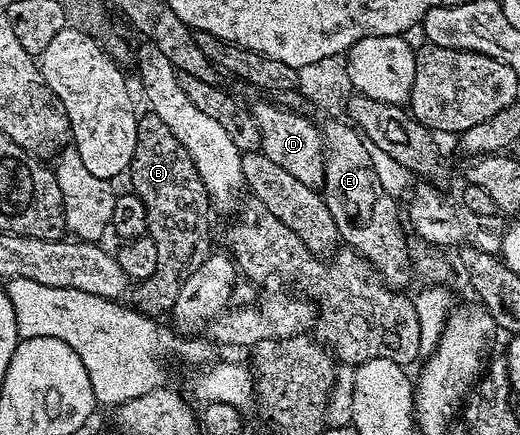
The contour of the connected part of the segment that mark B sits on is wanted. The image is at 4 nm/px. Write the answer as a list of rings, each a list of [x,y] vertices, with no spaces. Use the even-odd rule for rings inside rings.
[[[145,112],[137,120],[135,156],[127,171],[133,181],[132,193],[138,194],[147,208],[149,237],[162,241],[159,245],[159,268],[136,287],[136,309],[150,316],[165,315],[172,311],[179,288],[195,273],[211,253],[209,247],[209,193],[183,144],[175,140],[171,128],[151,112]]]

